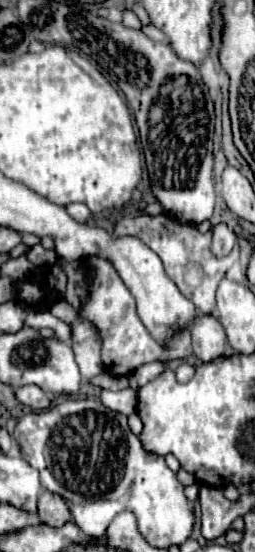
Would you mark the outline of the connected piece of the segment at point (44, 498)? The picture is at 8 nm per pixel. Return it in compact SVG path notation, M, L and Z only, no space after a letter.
M47 490L39 494L39 514L37 516L47 526L63 526L65 522L71 520L67 502L61 496L47 492Z

